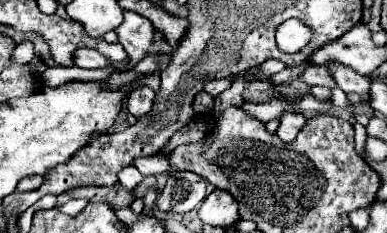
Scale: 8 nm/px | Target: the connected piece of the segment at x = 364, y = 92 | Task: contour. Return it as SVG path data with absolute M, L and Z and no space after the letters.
M325 63L325 67L329 69L329 75L333 75L335 83L345 93L359 93L363 97L363 103L367 105L367 101L369 101L369 79L365 75L359 75L341 63Z

